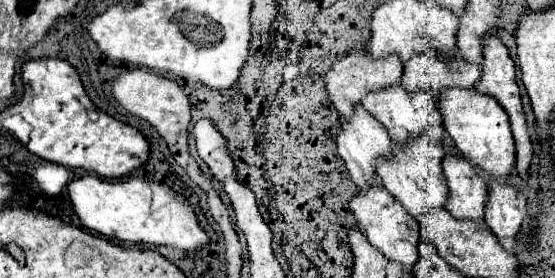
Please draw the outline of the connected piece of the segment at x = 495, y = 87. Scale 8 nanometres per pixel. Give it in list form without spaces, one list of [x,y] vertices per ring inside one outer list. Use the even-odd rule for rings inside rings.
[[[487,36],[483,40],[483,46],[485,46],[485,60],[483,60],[483,66],[481,66],[483,76],[481,76],[479,84],[475,86],[475,90],[481,92],[481,94],[493,96],[505,108],[505,112],[509,114],[511,130],[513,130],[515,144],[517,144],[517,174],[523,182],[527,182],[531,160],[533,160],[533,144],[531,144],[531,138],[529,138],[529,132],[527,132],[527,124],[525,124],[527,118],[525,118],[523,104],[521,104],[521,92],[519,92],[519,86],[517,86],[517,80],[515,80],[515,64],[513,64],[507,48],[501,44],[501,40],[497,36]]]

